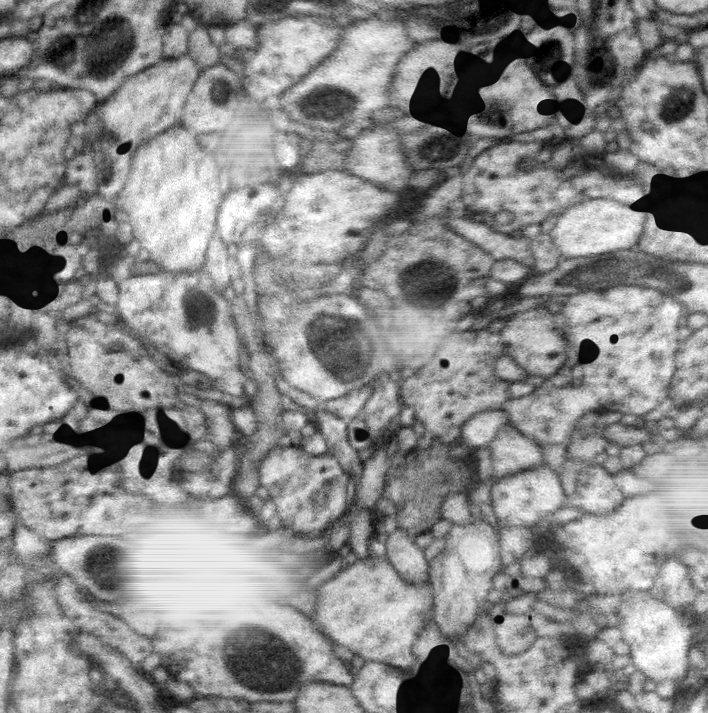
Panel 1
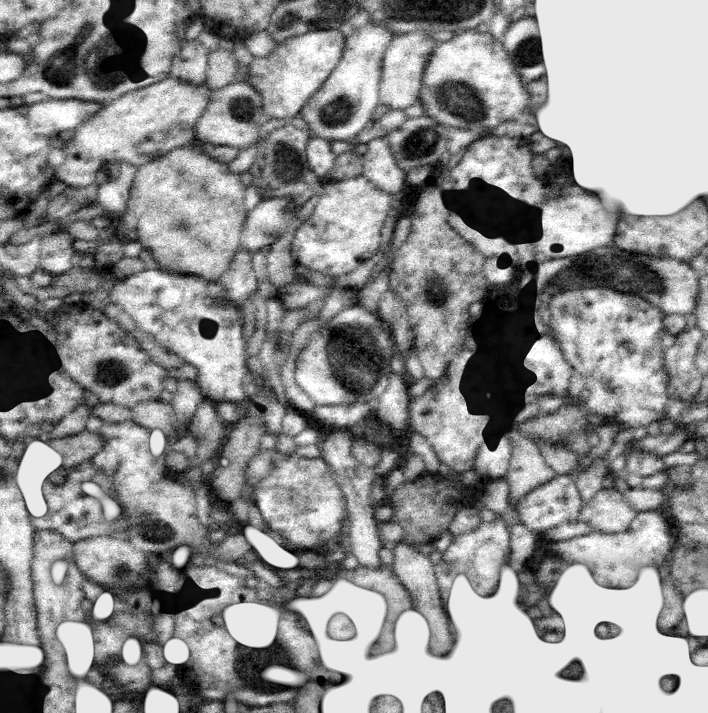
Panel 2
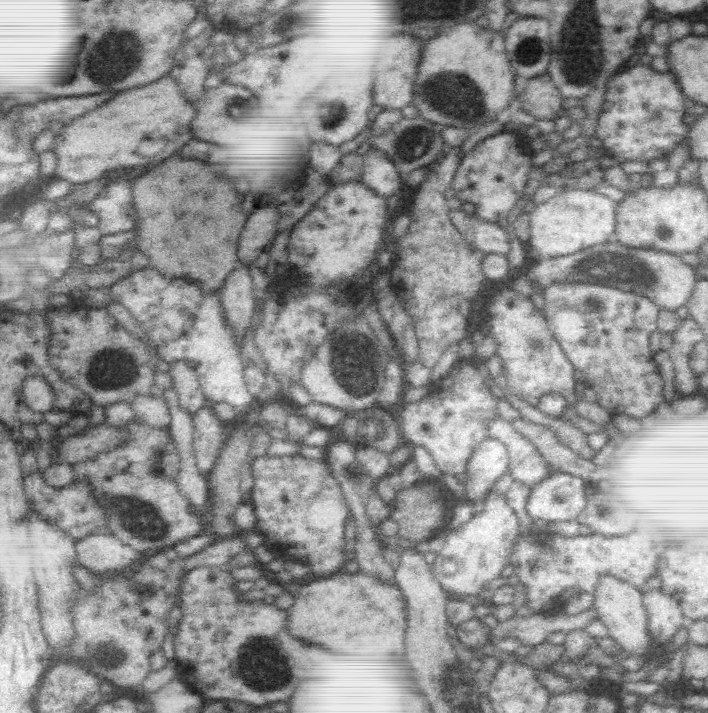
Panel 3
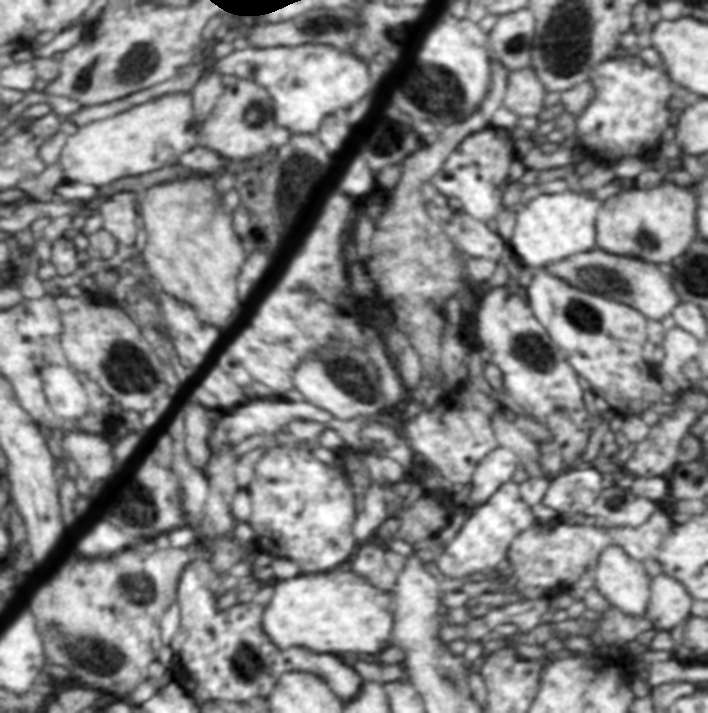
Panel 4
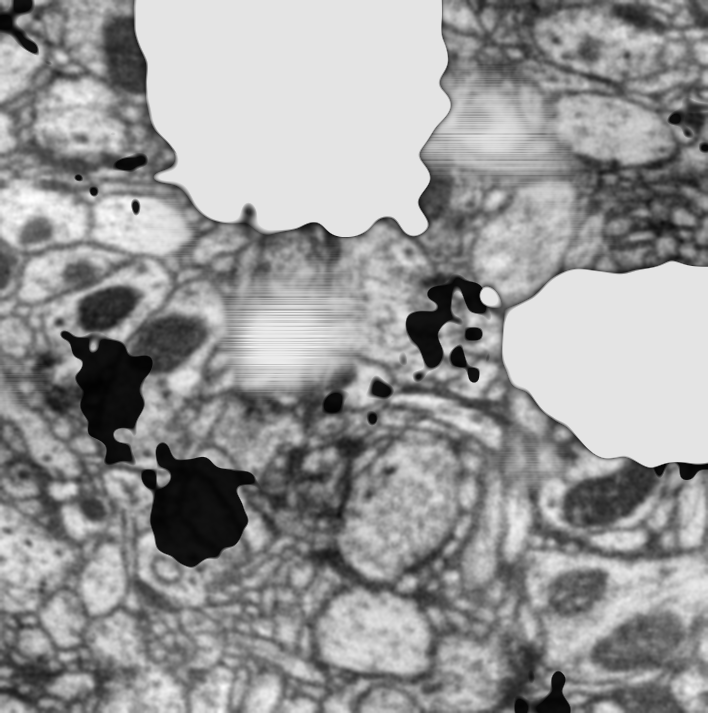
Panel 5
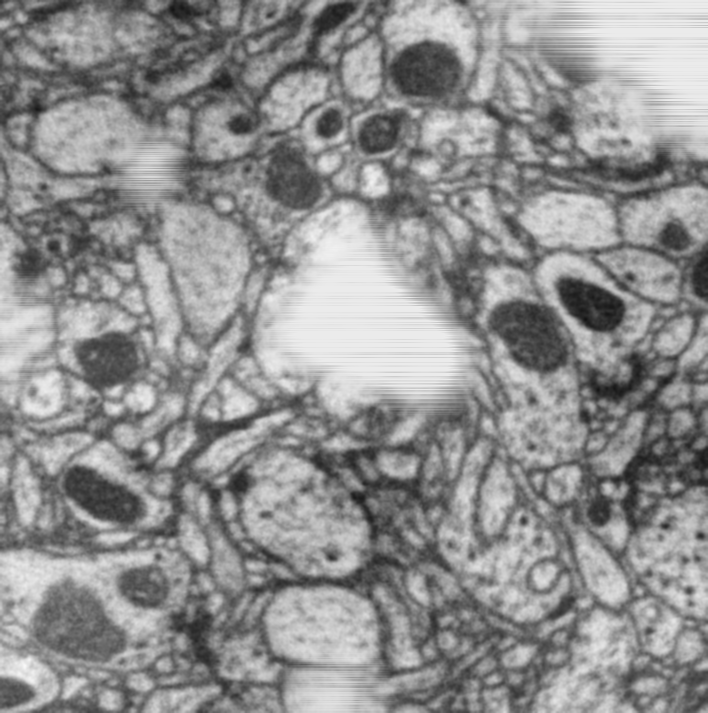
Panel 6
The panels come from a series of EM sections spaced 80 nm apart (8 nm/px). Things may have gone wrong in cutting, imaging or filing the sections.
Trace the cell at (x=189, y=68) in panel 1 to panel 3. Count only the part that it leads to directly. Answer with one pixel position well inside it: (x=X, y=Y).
(x=139, y=127)

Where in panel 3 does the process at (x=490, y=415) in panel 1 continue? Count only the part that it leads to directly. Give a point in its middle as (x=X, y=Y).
(x=490, y=462)

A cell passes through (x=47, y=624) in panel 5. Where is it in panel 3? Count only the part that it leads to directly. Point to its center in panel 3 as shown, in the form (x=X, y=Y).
(x=665, y=615)

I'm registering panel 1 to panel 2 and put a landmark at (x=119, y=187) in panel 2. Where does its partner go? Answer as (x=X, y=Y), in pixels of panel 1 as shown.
(x=117, y=184)

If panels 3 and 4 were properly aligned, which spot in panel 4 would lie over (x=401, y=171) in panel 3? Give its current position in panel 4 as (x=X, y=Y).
(x=376, y=165)

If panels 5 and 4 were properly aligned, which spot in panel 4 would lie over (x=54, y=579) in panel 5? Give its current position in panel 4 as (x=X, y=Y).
(x=670, y=569)

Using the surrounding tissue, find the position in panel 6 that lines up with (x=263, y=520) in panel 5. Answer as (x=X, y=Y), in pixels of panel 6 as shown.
(x=445, y=523)

